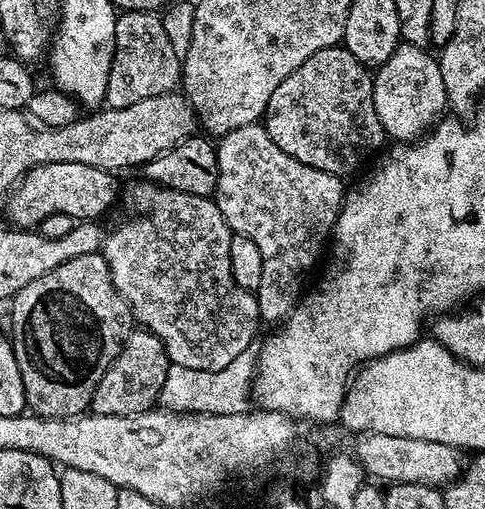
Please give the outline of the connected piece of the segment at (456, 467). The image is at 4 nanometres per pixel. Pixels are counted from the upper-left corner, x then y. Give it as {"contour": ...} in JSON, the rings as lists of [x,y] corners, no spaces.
{"contour":[[[362,433],[356,440],[356,461],[370,478],[378,477],[373,478],[378,482],[385,481],[384,483],[394,485],[423,482],[426,485],[444,487],[455,482],[463,471],[462,454],[451,445],[435,443],[433,440],[403,439],[399,435],[378,433]]]}

